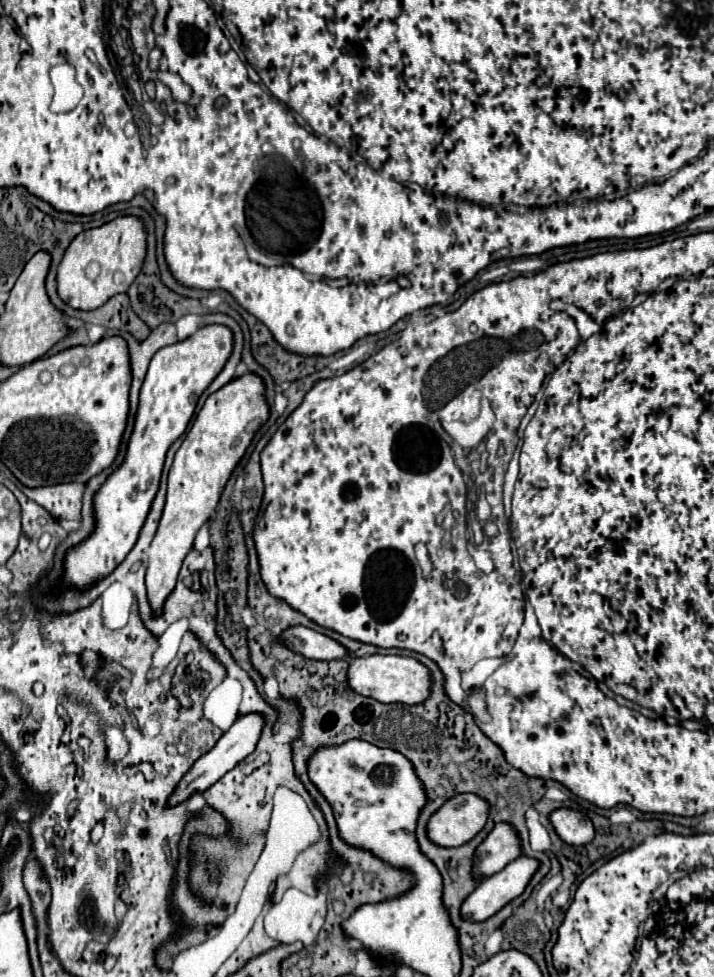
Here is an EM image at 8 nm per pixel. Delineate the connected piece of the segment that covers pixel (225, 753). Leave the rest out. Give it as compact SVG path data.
M246 713L244 717L238 717L234 721L234 725L218 739L218 743L206 753L202 755L194 767L182 777L182 781L176 787L176 793L170 797L168 805L176 805L184 799L188 799L192 793L202 793L204 789L208 789L212 783L216 783L224 773L228 773L230 769L234 769L244 757L248 757L254 749L256 749L256 741L260 739L260 729L264 729L264 717L260 717L260 713Z

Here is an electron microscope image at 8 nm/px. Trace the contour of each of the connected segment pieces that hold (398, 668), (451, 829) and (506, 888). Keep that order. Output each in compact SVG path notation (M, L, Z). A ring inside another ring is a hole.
M366 655L356 657L348 669L348 685L366 697L372 697L380 703L406 703L414 705L428 699L432 677L426 665L416 661L414 657L402 655Z
M460 793L446 801L428 821L428 837L442 847L468 843L488 821L488 801L474 793Z
M520 855L502 871L480 881L480 885L462 903L462 917L466 921L486 921L496 915L504 905L524 893L534 877L540 861Z

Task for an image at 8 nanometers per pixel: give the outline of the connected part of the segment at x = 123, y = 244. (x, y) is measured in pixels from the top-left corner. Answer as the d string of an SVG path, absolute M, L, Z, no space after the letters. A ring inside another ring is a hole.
M136 215L116 217L74 237L58 267L58 295L74 309L96 309L112 295L128 291L146 259L146 227Z

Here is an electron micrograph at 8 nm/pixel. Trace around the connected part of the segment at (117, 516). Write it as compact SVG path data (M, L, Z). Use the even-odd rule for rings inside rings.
M206 325L174 345L162 347L150 361L140 389L140 407L124 463L106 479L94 497L96 529L78 547L66 553L64 583L84 589L106 577L128 555L144 525L150 503L158 491L160 473L168 447L186 431L198 397L216 379L232 353L234 335L226 325Z

